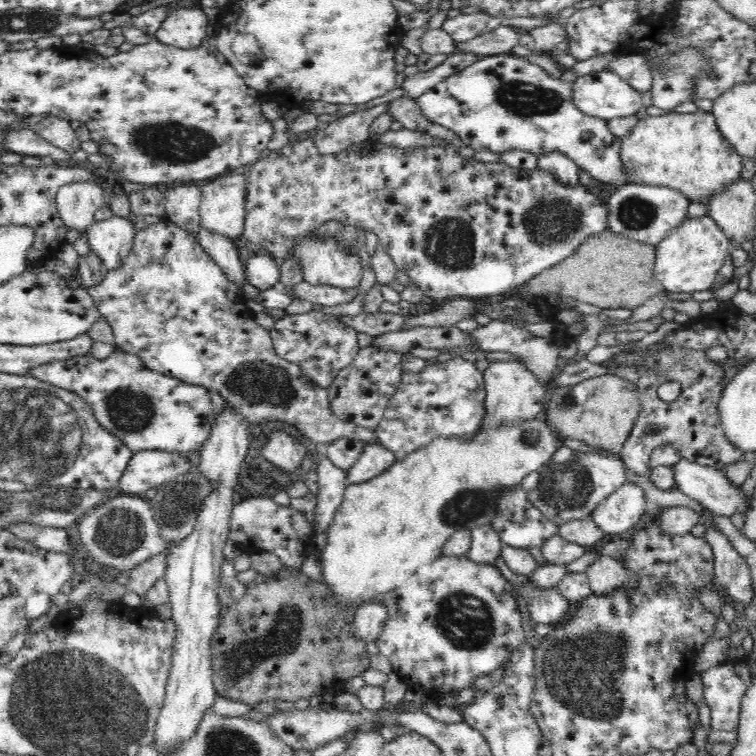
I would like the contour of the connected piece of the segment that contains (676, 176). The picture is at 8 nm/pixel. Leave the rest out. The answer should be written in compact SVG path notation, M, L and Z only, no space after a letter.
M702 110L692 114L669 113L662 116L646 116L639 120L630 135L624 136L621 142L620 159L628 183L674 188L696 203L712 193L719 193L725 186L732 184L732 181L738 180L744 164L743 158L722 137L716 125L716 118Z

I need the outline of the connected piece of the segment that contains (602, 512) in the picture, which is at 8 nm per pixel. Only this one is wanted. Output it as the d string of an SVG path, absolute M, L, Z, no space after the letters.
M627 480L616 492L597 504L590 516L604 534L624 534L641 525L647 509L648 502L642 488Z

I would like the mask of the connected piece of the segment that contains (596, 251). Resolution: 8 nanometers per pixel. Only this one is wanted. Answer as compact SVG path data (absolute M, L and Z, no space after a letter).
M609 228L596 238L586 240L560 264L547 268L517 287L517 294L524 297L559 294L602 308L628 308L634 310L646 300L664 292L665 288L654 280L655 247L616 234Z

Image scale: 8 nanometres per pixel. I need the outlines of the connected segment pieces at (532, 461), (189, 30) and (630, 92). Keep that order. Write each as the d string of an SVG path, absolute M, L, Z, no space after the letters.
M543 416L526 420L526 422L512 422L512 424L508 422L508 424L500 424L496 430L481 430L480 428L478 434L472 440L467 440L466 436L464 438L436 438L436 440L432 440L432 444L410 452L404 460L396 460L380 476L360 484L348 484L346 490L344 490L343 500L327 528L327 544L322 550L323 583L328 585L329 589L327 591L330 590L334 593L334 602L344 606L355 606L354 610L356 610L358 606L364 603L371 603L379 595L384 596L396 588L405 586L416 575L420 566L430 565L434 560L443 556L444 545L453 532L464 529L471 531L473 528L490 524L496 516L497 500L503 490L512 488L514 485L520 485L525 476L528 476L531 472L541 470L544 464L548 463L548 460L552 460L552 456L554 456L554 452L558 450L560 444L560 438L553 432Z
M202 7L179 8L166 14L166 20L160 24L156 39L168 46L178 48L198 48L207 37L208 18Z
M610 70L580 76L572 86L576 107L602 120L636 115L643 107L641 94Z

